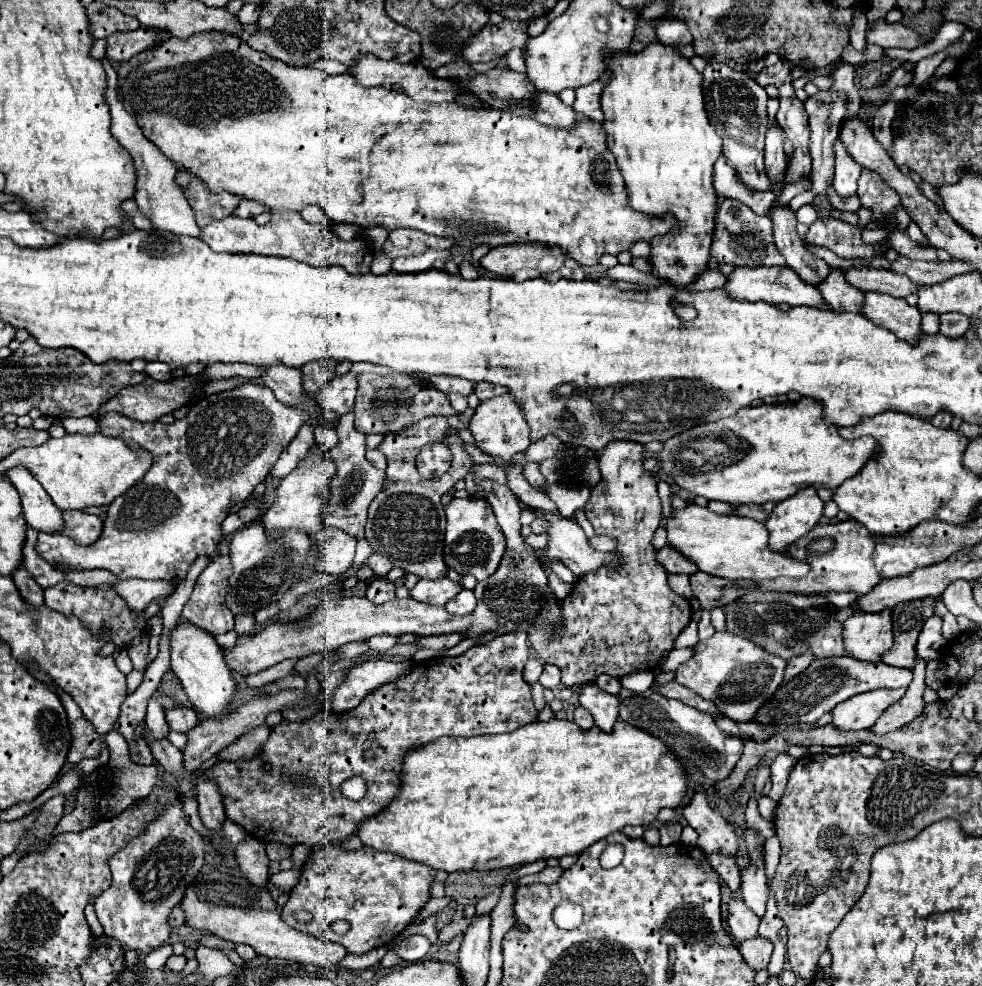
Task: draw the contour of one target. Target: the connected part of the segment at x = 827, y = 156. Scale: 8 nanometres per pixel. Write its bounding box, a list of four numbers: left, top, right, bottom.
[805,92,845,218]

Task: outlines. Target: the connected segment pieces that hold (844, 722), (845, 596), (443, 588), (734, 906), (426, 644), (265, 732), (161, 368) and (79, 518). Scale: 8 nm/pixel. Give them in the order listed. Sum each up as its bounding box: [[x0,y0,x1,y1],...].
[[831,688,906,732],[819,592,859,607],[411,578,463,606],[727,898,759,942],[417,634,463,652],[219,724,269,760],[143,362,171,380],[61,510,103,544]]

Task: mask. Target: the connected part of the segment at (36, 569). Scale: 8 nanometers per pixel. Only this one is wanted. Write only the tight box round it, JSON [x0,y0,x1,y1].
[23,528,61,588]

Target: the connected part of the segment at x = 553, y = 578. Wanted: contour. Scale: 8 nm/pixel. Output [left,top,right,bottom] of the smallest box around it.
[549,572,571,600]

